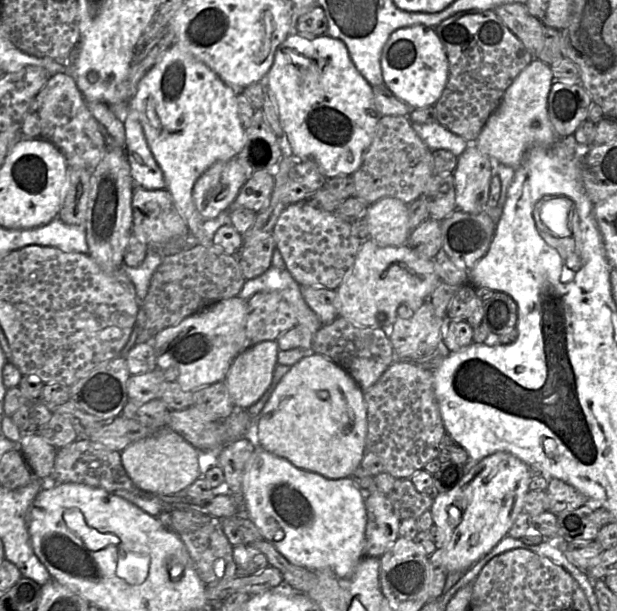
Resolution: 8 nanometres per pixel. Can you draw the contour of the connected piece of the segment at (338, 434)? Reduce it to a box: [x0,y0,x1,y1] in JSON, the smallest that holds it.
[255,351,368,479]

